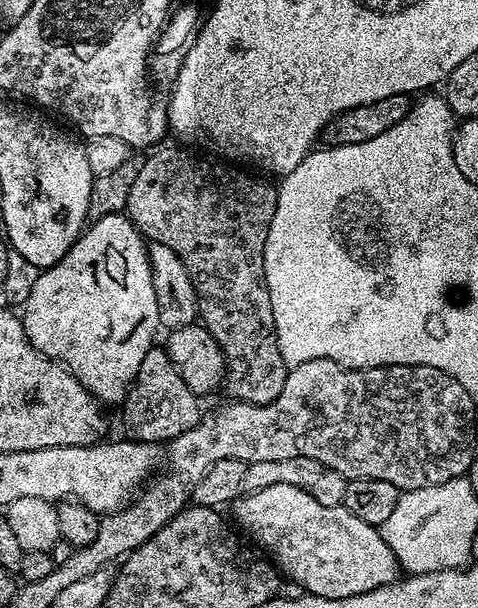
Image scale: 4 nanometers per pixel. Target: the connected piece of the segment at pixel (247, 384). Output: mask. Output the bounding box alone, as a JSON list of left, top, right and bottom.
[126,147,289,404]

